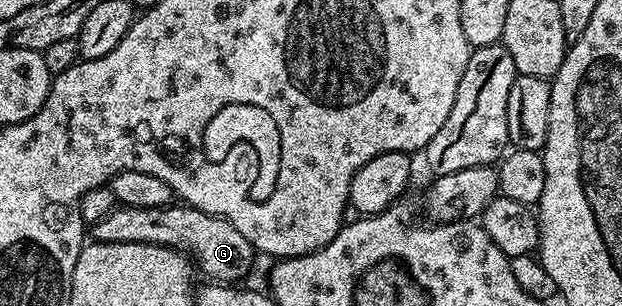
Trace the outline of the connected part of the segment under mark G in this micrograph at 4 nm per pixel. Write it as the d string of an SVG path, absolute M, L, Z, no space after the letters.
M172 205L169 207L116 206L105 217L90 224L89 235L96 243L152 243L174 247L186 253L208 275L208 280L223 285L235 285L251 271L251 258L257 255L254 247L229 221L205 213L196 207Z

